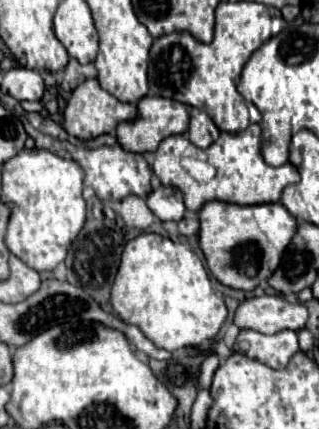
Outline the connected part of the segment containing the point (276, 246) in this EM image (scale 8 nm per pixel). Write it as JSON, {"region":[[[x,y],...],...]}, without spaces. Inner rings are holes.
{"region":[[[209,201],[201,207],[199,211],[199,245],[205,253],[207,267],[209,271],[227,287],[233,289],[243,289],[243,291],[253,291],[259,283],[267,281],[273,271],[279,267],[283,251],[287,249],[287,243],[291,243],[295,231],[297,231],[297,221],[295,217],[281,205],[281,203],[261,203],[261,205],[233,205],[233,203],[223,203],[223,201]]]}

